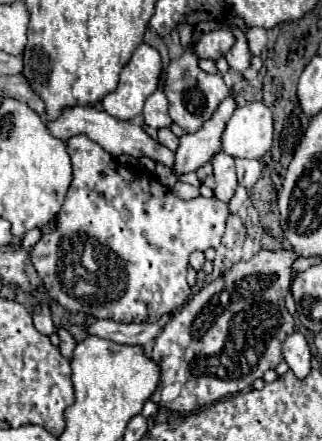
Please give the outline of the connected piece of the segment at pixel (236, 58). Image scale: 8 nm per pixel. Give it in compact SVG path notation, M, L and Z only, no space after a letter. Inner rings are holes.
M227 20L223 23L230 29L236 38L234 47L230 49L230 53L226 53L226 61L230 65L230 69L238 71L238 73L244 73L250 65L250 51L248 51L248 43L246 43L246 37L244 31L240 27L234 27L228 24Z

